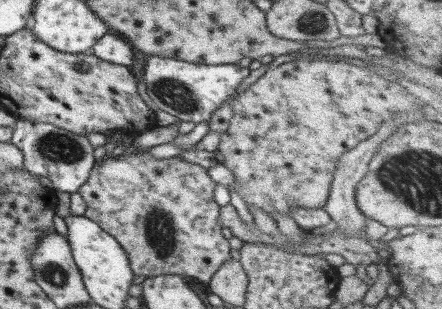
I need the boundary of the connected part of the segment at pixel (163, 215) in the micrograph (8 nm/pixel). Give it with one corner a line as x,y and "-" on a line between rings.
143,151
142,153
124,153
119,156
104,155
101,160
94,162
93,167
90,169
88,178
83,185
76,191
85,202
85,217
94,221
105,233
115,238
117,244
121,246
127,260
129,261
129,268
133,272
133,276
143,276
144,278
156,277
159,275
177,275
181,277
191,277
205,284
211,280
211,277
218,271
221,264
230,259
230,249
227,239
221,234
221,226
218,222
218,215
220,207
216,204
213,197
216,183
211,181
209,174
204,167
185,161
177,156
167,159
154,158
149,152

